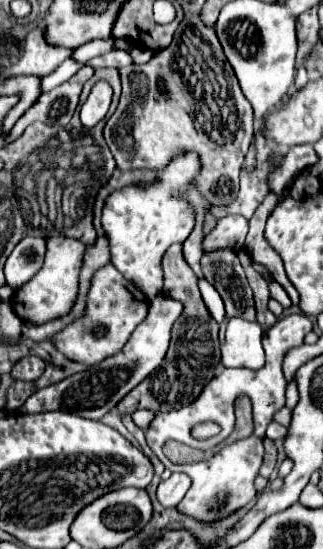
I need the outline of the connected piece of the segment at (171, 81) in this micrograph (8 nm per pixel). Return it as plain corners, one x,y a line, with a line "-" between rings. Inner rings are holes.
189,16
185,26
177,30
173,42
165,50
153,54
147,64
127,66
119,70
119,74
123,82
121,102
117,106
117,112
105,126
105,142
111,148
117,166
121,170
157,170
163,168
171,160
171,156
193,150
201,156
203,164
195,186
211,204
231,204
237,198
239,170
253,138
253,108
249,100
245,100
235,72
223,56
223,48
215,36
215,30
205,26
201,18

